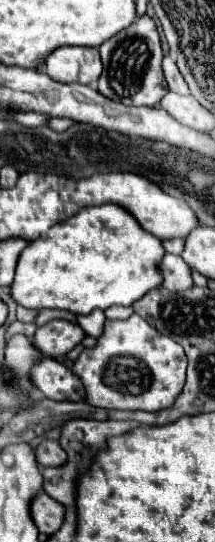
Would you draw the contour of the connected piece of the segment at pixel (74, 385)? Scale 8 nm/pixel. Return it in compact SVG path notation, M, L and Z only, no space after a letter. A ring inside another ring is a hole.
M43 357L37 365L33 365L29 379L53 401L81 401L85 397L81 379L75 377L61 361Z

